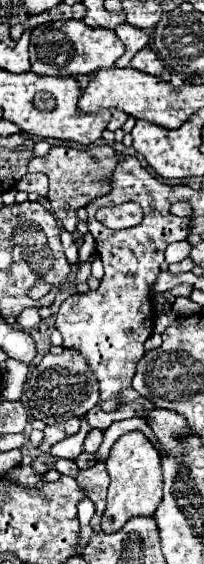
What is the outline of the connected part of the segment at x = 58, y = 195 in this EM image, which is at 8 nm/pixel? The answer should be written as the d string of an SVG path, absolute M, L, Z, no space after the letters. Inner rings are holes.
M107 144L91 146L85 150L71 148L71 146L51 146L47 156L31 160L29 172L41 172L49 178L51 186L49 186L47 198L51 202L51 208L53 208L55 216L61 220L63 228L73 232L77 222L79 222L75 210L85 206L89 200L109 192L109 176L113 174L115 166L117 166L115 150ZM93 182L101 182L101 184L93 184Z

